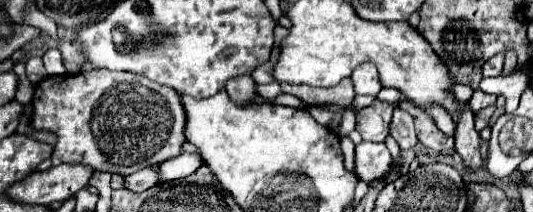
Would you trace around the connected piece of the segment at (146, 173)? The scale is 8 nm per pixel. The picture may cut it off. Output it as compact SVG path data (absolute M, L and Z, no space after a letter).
M145 167L123 179L123 187L129 191L135 191L135 193L141 193L153 185L157 185L157 169L155 167Z

